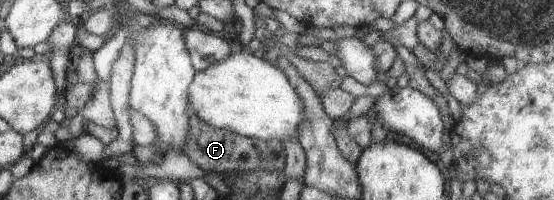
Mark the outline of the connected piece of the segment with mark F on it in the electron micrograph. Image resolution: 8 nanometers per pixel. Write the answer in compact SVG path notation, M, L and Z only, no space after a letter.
M192 114L189 119L189 136L185 143L185 153L200 169L217 174L222 174L226 170L282 172L286 165L285 149L280 140L272 138L252 141L249 137L215 128Z

